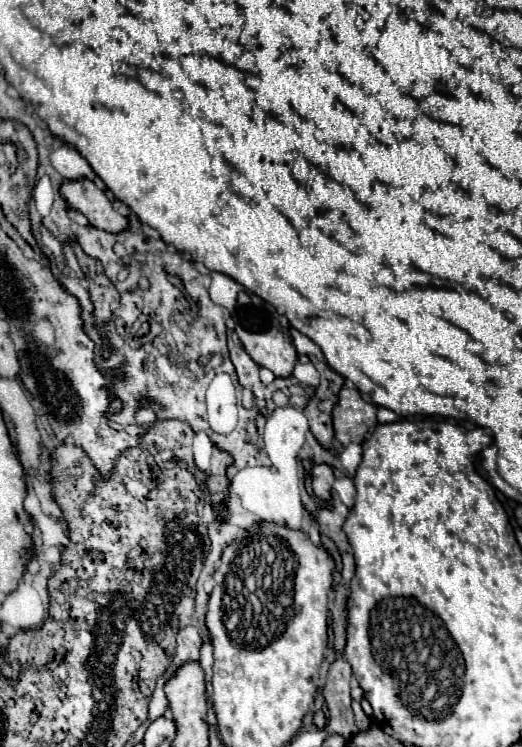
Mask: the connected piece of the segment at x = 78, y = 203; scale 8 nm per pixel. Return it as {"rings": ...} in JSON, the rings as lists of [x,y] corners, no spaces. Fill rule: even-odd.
{"rings":[[[67,180],[61,186],[61,196],[69,202],[73,210],[85,214],[91,226],[99,230],[119,234],[129,226],[127,216],[119,214],[105,192],[97,188],[91,180]]]}

